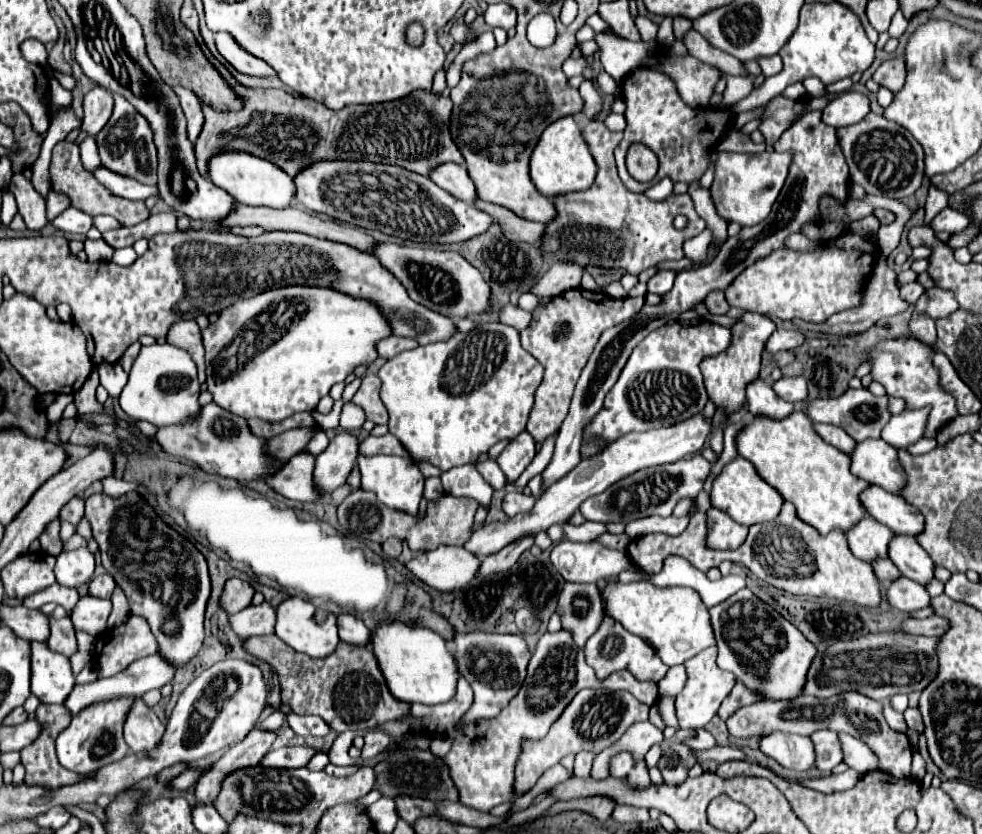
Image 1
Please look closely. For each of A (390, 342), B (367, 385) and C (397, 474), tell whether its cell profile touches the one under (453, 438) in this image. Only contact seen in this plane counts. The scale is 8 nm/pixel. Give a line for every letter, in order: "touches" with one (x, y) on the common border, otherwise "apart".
A: touches (401, 352)
B: touches (382, 400)
C: touches (412, 462)

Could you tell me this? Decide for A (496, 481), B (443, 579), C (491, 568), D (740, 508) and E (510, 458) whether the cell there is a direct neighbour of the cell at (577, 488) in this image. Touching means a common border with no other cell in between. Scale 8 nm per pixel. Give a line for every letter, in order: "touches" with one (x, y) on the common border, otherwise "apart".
A: apart
B: touches (472, 552)
C: touches (507, 545)
D: apart
E: apart

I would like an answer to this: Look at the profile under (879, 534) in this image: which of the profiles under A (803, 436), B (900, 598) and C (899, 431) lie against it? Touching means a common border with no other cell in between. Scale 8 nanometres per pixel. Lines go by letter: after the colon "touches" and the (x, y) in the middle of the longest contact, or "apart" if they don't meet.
A: touches (856, 524)
B: apart
C: apart

